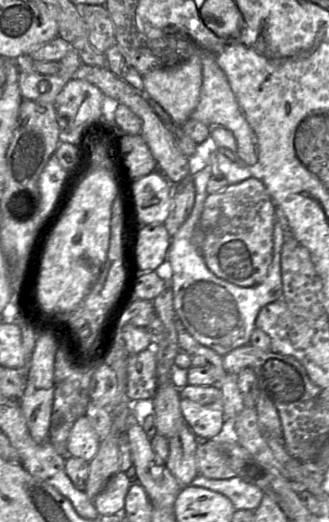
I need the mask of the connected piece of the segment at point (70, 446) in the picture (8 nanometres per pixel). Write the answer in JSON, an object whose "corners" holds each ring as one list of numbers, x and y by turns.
{"corners":[[86,415,81,416,72,426,66,444,68,456,90,462,97,454,101,440]]}

